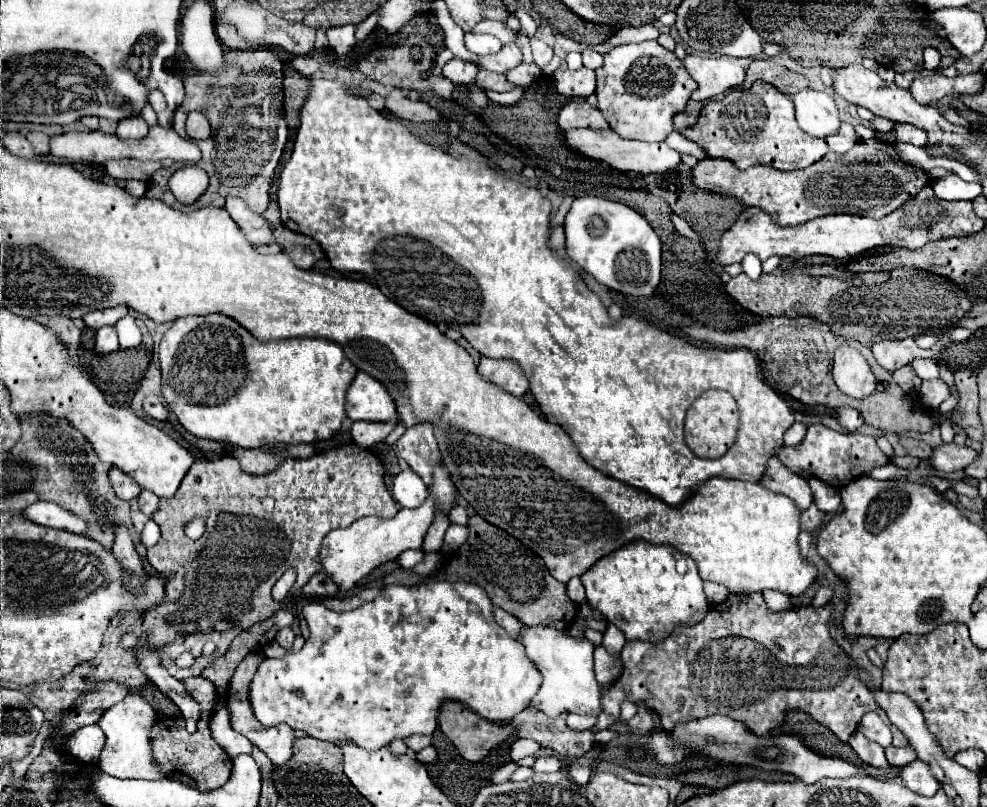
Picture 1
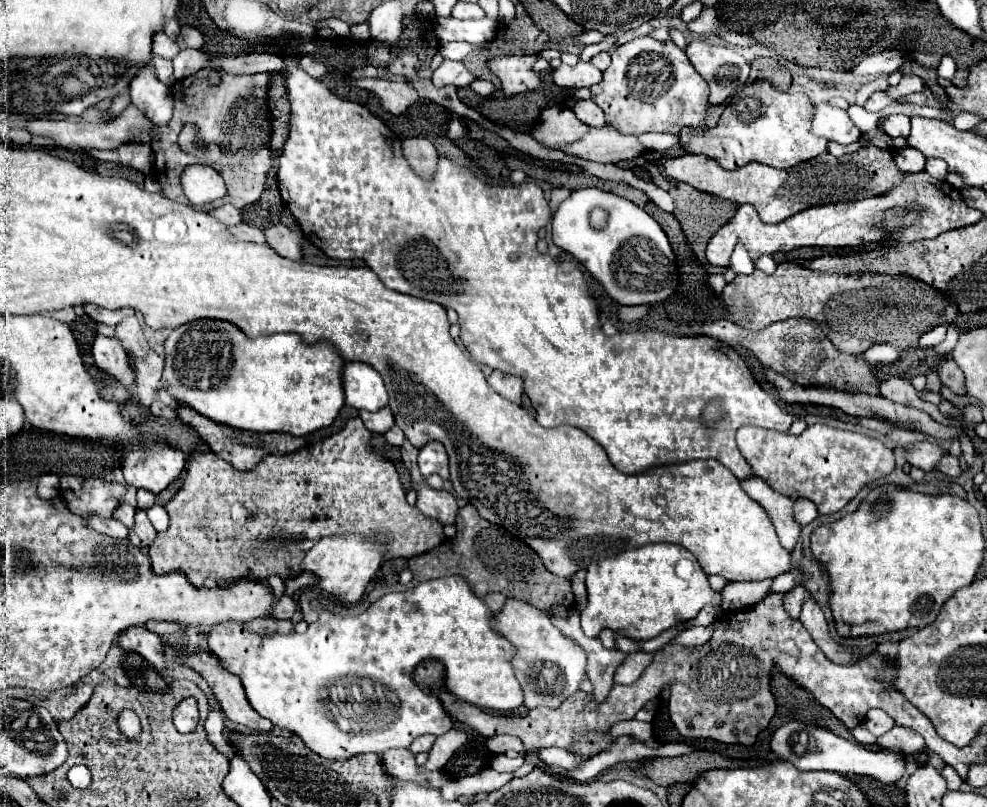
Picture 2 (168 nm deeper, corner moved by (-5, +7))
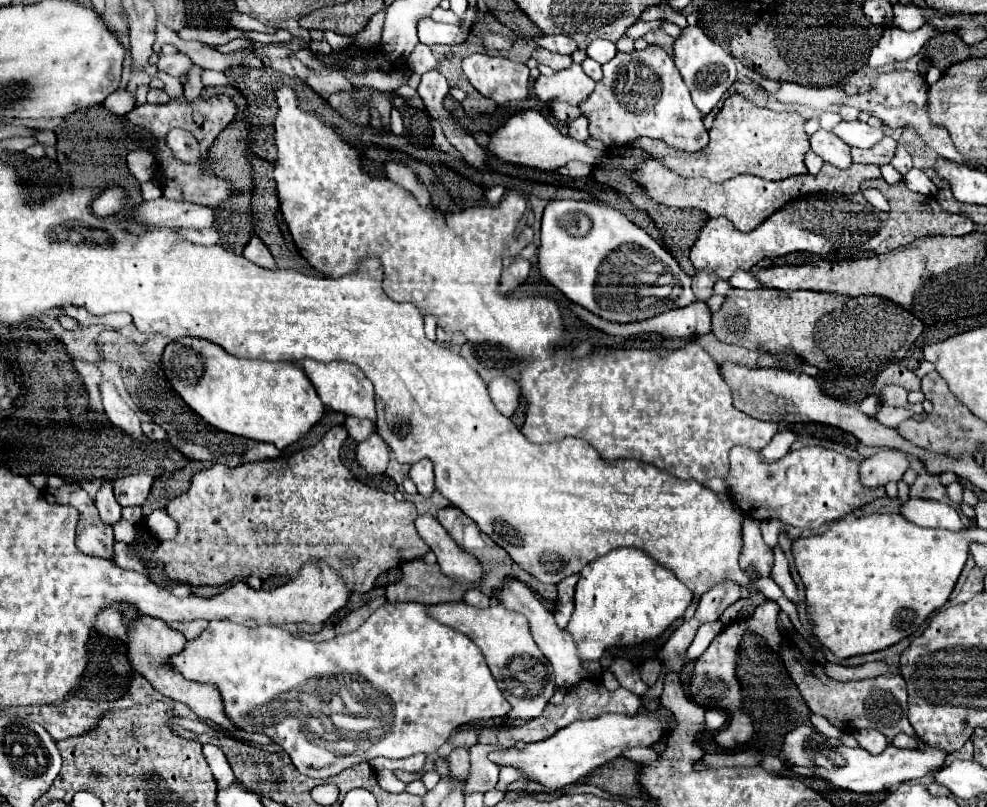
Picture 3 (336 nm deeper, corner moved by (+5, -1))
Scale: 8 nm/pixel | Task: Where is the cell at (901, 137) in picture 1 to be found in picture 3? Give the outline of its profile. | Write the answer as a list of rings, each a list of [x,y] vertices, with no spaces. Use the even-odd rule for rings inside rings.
[[[841,122],[831,130],[835,136],[839,136],[845,144],[851,148],[871,148],[883,138],[881,128],[871,128],[865,122]]]

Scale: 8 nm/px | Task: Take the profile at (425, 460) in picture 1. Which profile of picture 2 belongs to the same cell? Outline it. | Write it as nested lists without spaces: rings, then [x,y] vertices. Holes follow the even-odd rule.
[[[427,442],[425,446],[421,446],[417,464],[423,478],[431,474],[439,474],[443,480],[449,480],[449,462],[447,462],[447,454],[441,442]]]

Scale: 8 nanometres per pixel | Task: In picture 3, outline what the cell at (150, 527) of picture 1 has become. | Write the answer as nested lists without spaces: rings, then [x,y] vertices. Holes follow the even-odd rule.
[[[155,510],[151,516],[147,516],[145,522],[159,540],[169,540],[177,534],[177,522],[167,514],[167,510]]]

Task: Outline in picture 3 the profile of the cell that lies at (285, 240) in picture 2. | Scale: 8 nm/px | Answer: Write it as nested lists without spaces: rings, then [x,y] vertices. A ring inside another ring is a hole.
[[[253,236],[253,238],[249,240],[249,244],[247,244],[245,250],[243,250],[243,256],[245,256],[249,262],[261,266],[261,268],[269,268],[269,270],[275,268],[275,260],[273,260],[269,248],[267,248],[257,236]]]

